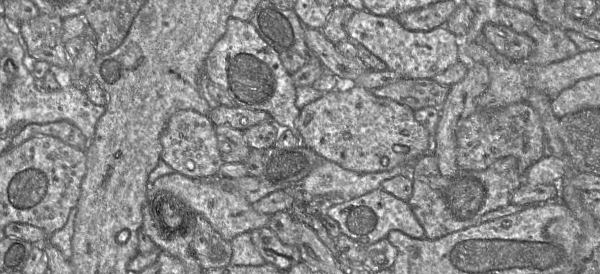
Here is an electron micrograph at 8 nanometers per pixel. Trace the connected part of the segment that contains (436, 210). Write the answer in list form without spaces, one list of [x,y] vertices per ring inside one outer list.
[[[426,153],[411,165],[410,176],[413,192],[407,202],[429,240],[480,224],[485,214],[510,204],[512,193],[523,185],[518,161],[513,156],[498,159],[485,170],[458,169],[453,176],[443,176],[434,154]]]

